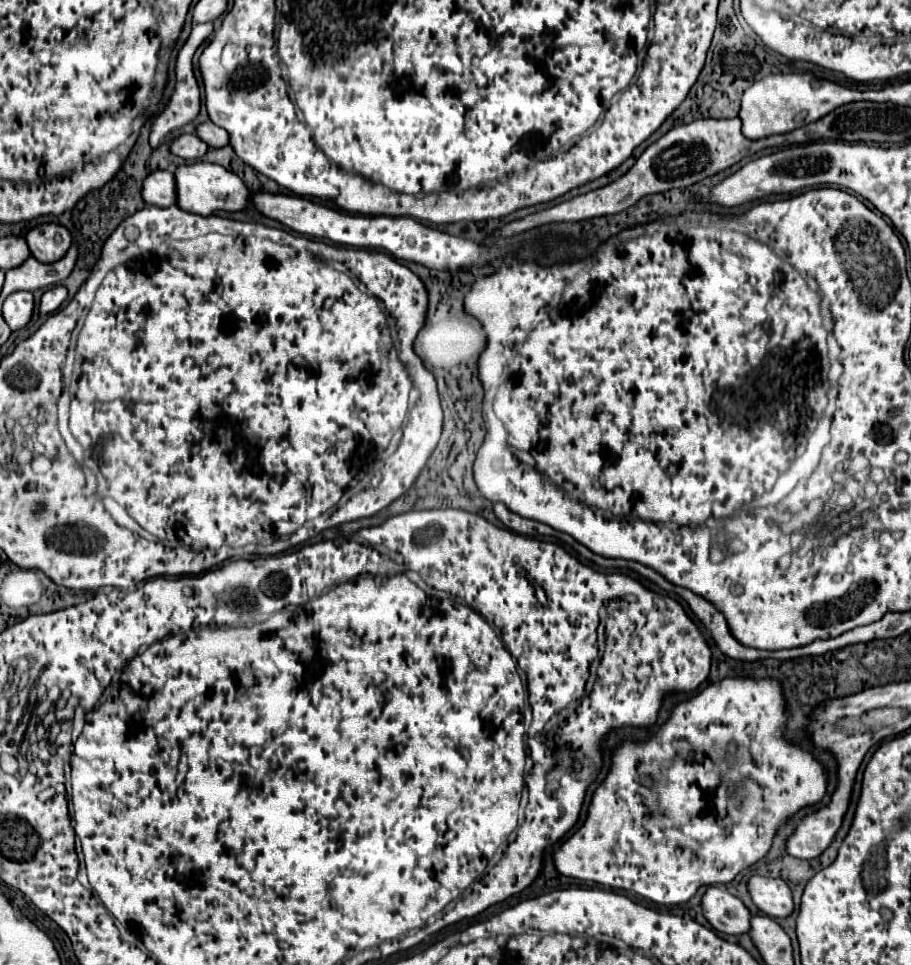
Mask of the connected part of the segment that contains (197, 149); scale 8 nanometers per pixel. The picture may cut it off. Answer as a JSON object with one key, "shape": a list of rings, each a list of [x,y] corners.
{"shape":[[[179,135],[177,139],[171,141],[169,145],[173,155],[179,155],[183,159],[197,159],[201,157],[209,147],[207,143],[203,143],[197,135]]]}

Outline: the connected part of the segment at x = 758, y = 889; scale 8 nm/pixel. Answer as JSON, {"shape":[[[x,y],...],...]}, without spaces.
{"shape":[[[753,875],[747,881],[747,889],[753,903],[769,917],[787,917],[793,911],[791,889],[783,879]]]}

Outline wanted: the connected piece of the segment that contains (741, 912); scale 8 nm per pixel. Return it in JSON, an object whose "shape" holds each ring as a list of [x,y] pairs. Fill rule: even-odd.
{"shape":[[[709,887],[701,897],[701,911],[719,933],[741,935],[749,931],[749,909],[727,889]]]}

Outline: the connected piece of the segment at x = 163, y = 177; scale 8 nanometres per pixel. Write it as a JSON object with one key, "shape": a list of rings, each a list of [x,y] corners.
{"shape":[[[157,169],[157,173],[149,173],[149,177],[145,177],[145,185],[141,187],[143,201],[157,207],[171,207],[175,203],[173,179],[171,171]]]}

